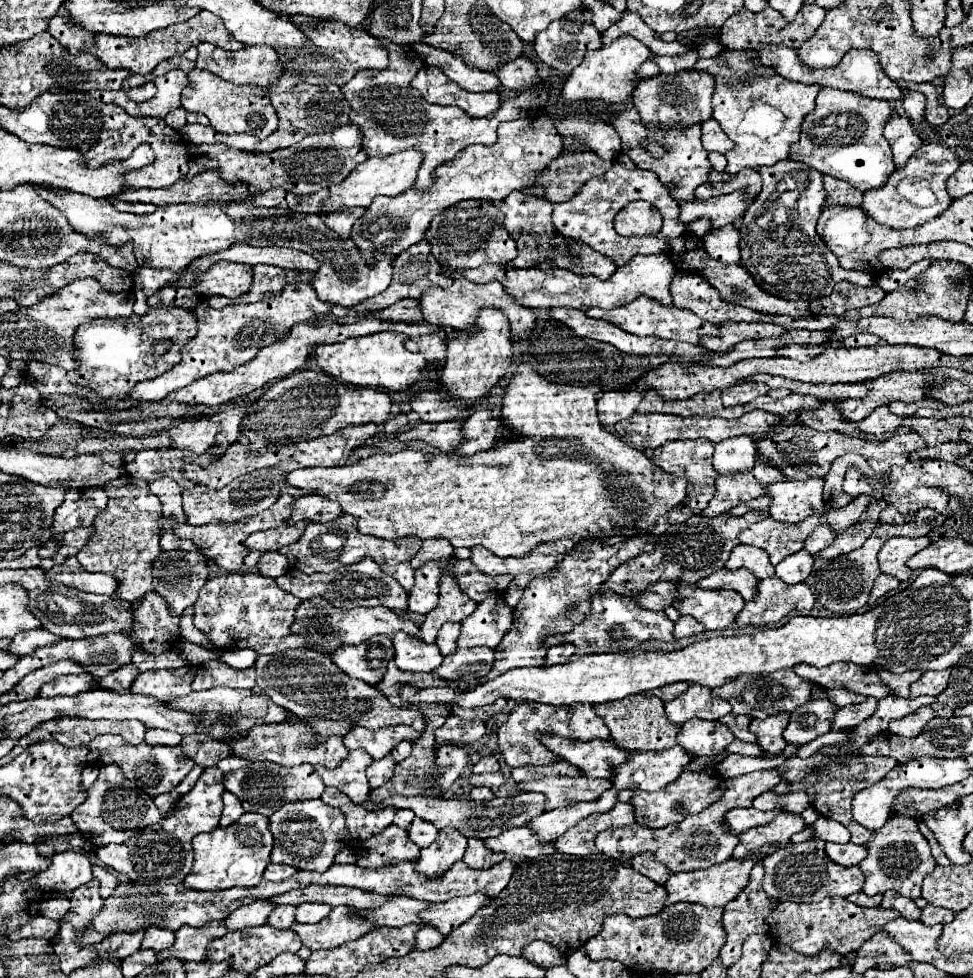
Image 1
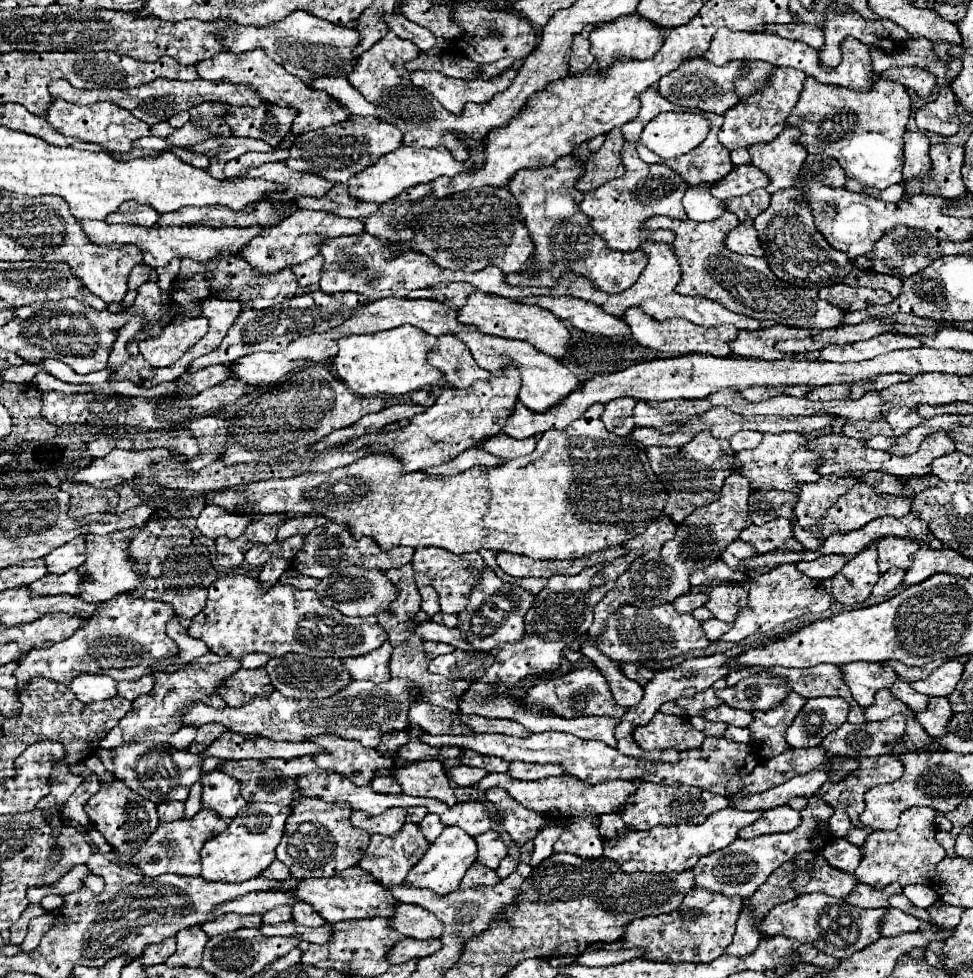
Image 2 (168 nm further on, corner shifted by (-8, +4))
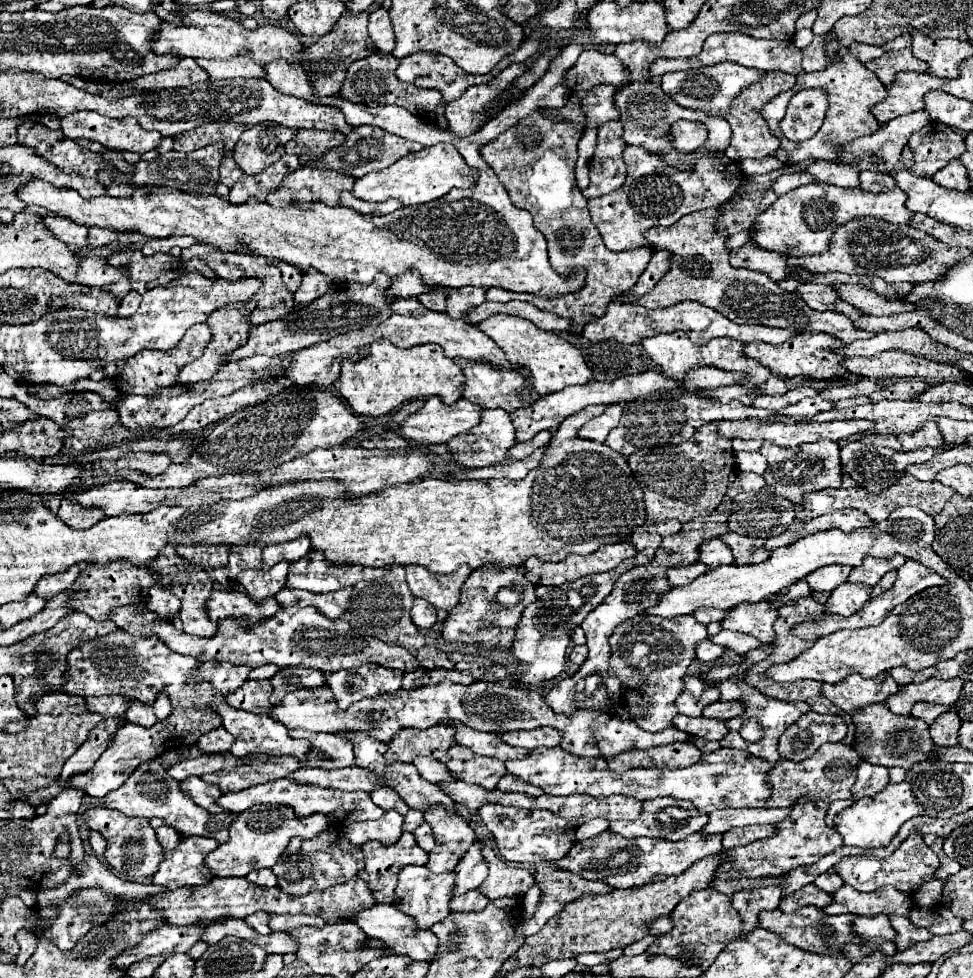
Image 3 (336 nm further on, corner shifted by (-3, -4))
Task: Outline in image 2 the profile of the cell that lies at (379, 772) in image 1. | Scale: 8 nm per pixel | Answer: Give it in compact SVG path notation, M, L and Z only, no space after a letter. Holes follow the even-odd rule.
M389 773L387 775L381 775L381 777L375 777L371 781L371 787L377 793L401 793L401 785L397 785L397 779L395 777L389 777Z

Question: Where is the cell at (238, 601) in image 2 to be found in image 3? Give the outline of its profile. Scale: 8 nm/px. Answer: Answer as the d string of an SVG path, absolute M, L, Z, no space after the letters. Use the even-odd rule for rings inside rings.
M122 605L120 609L112 609L110 621L114 621L120 629L124 629L130 635L144 635L144 637L158 637L168 645L172 651L196 657L198 661L230 661L234 665L248 665L248 667L260 667L266 663L274 663L278 667L290 667L290 665L304 665L318 671L336 671L336 669L356 669L364 663L378 663L388 669L400 669L400 671L416 671L420 669L420 663L416 657L406 651L404 647L386 645L378 641L376 637L364 637L356 635L348 621L344 619L328 619L314 607L282 607L274 617L264 619L248 629L238 627L238 621L226 619L218 627L218 635L212 639L204 637L192 637L184 631L178 631L170 621L164 621L162 617L156 617L154 611L150 611L144 605Z

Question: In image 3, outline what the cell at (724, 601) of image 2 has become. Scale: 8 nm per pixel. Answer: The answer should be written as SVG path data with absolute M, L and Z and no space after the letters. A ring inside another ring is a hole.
M760 601L754 605L738 605L730 611L730 617L722 621L724 629L750 633L762 643L772 643L776 639L774 621L778 619L778 609L772 609L768 601Z

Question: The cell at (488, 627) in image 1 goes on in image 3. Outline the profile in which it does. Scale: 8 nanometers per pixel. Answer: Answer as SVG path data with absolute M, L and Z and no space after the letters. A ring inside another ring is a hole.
M510 567L506 571L496 569L478 569L472 571L460 591L460 601L456 609L448 611L444 621L442 637L446 641L458 641L472 647L498 647L508 649L514 641L516 625L520 623L520 615L526 605L536 601L534 593L536 585L530 583L524 575L524 567Z

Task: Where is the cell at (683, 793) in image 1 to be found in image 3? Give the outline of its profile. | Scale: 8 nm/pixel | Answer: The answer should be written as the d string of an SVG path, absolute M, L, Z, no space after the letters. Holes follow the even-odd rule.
M662 797L662 799L644 801L644 809L636 821L612 821L610 831L620 833L624 837L652 837L652 839L680 841L692 833L698 833L706 823L708 823L708 815L698 813L698 809L694 805L690 805L688 801Z

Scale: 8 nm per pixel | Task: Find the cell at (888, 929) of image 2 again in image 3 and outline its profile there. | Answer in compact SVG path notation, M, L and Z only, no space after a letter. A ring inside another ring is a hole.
M886 915L856 917L856 921L852 921L852 929L856 929L856 935L860 937L882 937L888 941L896 937L896 931L890 927Z

